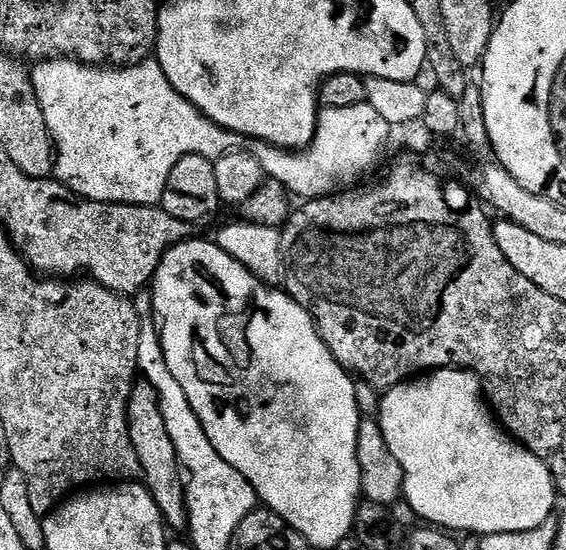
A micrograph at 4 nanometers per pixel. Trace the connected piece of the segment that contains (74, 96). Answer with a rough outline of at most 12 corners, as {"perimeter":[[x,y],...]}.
{"perimeter":[[53,58],[54,177],[157,206],[177,160],[240,149],[157,60]]}

